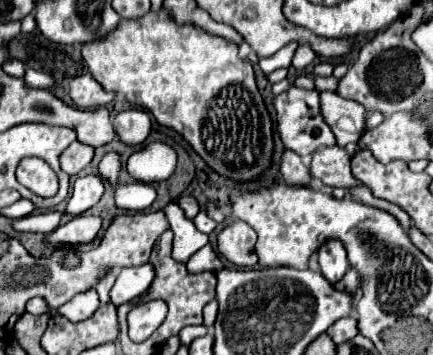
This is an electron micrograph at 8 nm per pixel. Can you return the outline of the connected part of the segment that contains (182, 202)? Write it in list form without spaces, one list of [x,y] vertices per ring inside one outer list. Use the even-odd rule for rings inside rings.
[[[180,196],[177,200],[177,204],[184,211],[185,216],[193,220],[200,211],[200,206],[197,200],[193,196]]]

